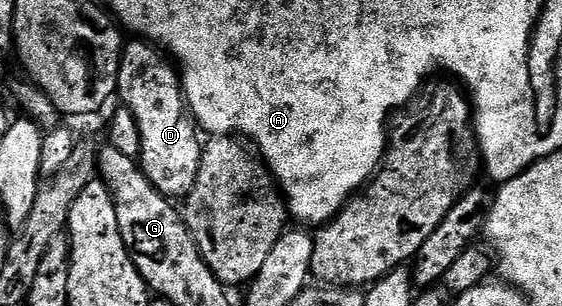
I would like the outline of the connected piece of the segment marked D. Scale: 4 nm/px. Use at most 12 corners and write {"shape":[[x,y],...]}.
{"shape":[[140,37],[115,95],[139,125],[141,170],[188,197],[203,135],[174,60]]}

